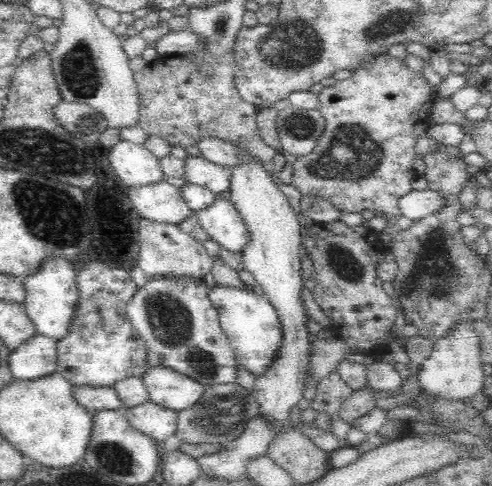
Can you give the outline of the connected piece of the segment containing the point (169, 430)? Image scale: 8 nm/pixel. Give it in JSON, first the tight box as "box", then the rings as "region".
{"box":[126,399,178,441],"region":[[[150,399],[126,408],[126,418],[131,427],[155,441],[165,441],[176,433],[178,411],[167,409]]]}

